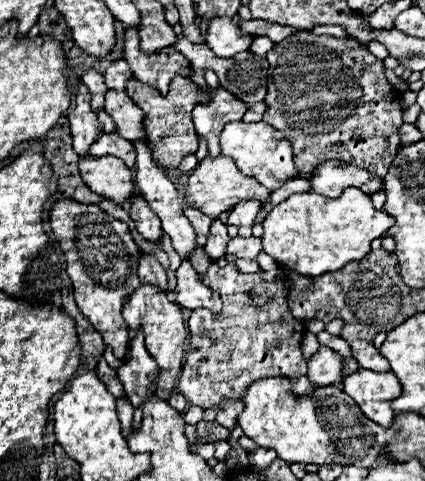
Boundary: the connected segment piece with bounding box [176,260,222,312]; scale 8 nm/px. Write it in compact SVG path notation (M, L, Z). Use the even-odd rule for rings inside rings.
M188 260L180 264L180 268L176 270L176 278L178 278L176 304L188 310L208 308L212 312L218 312L222 308L222 300L218 300L218 296L198 280L198 274Z

